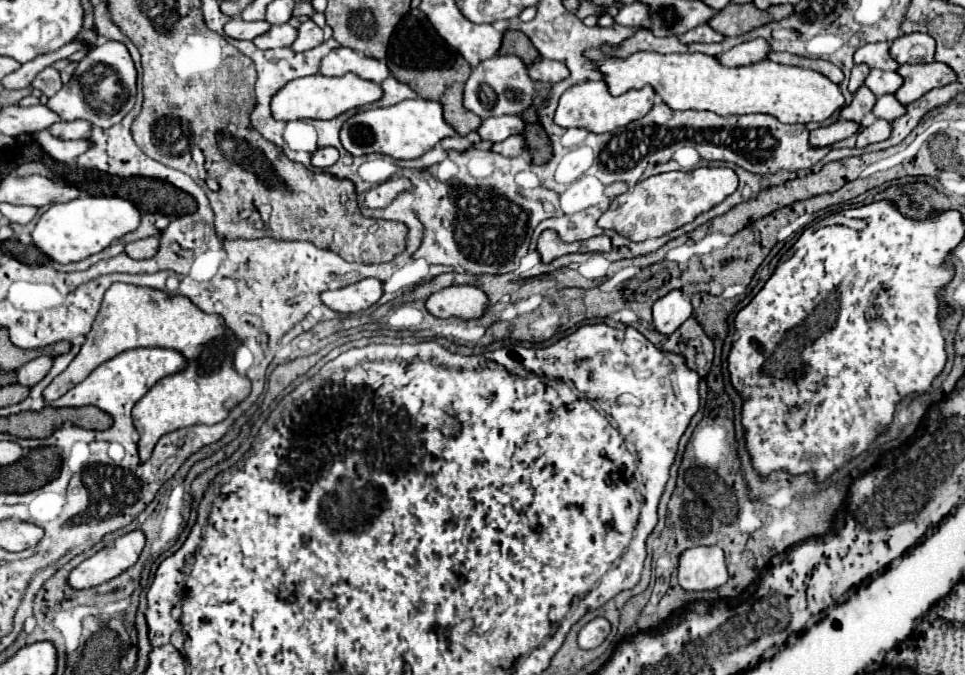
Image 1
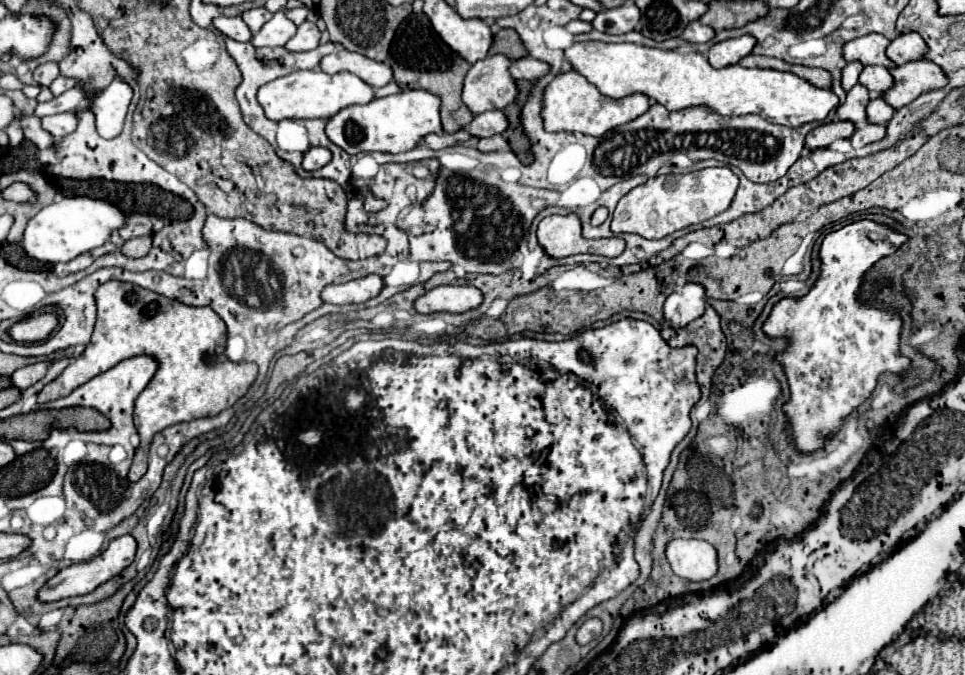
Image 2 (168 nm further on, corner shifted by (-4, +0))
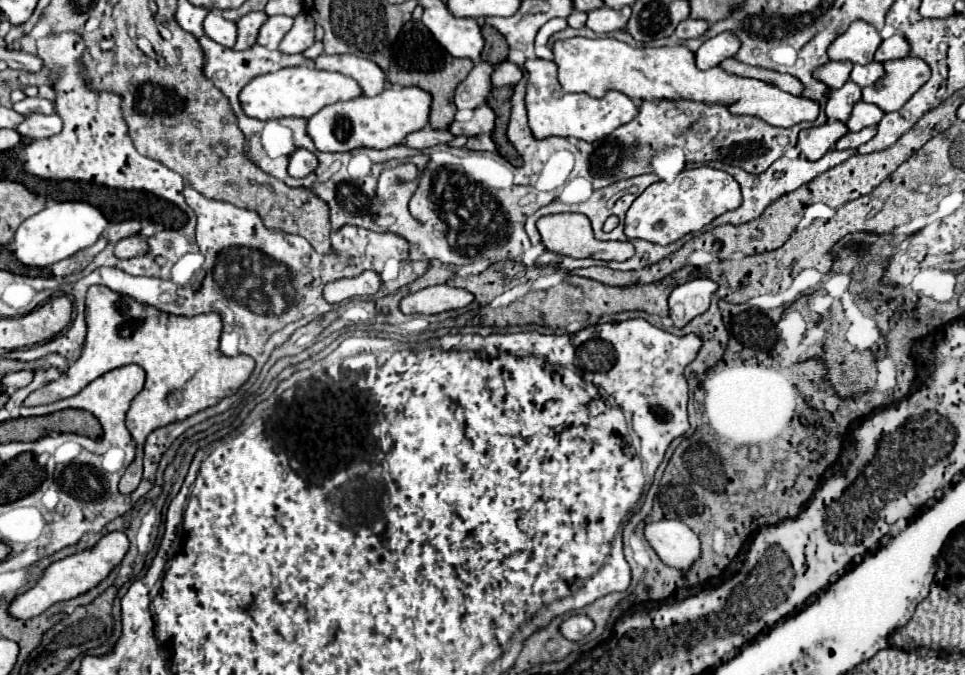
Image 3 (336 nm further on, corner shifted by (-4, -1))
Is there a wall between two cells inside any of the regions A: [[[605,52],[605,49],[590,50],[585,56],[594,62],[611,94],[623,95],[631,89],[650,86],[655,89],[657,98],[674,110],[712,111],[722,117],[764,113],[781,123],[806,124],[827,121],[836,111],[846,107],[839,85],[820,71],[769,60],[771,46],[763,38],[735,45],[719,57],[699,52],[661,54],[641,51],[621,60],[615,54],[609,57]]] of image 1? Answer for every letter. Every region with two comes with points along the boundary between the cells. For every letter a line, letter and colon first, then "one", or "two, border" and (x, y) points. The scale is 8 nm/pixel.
A: two, border (718, 57), (723, 64), (732, 67), (758, 62), (767, 58)

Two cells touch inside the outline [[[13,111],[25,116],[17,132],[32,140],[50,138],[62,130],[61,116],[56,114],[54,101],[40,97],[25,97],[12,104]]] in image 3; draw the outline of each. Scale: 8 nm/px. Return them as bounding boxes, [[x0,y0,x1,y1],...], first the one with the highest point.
[[12,97,56,117],[17,113,62,140]]

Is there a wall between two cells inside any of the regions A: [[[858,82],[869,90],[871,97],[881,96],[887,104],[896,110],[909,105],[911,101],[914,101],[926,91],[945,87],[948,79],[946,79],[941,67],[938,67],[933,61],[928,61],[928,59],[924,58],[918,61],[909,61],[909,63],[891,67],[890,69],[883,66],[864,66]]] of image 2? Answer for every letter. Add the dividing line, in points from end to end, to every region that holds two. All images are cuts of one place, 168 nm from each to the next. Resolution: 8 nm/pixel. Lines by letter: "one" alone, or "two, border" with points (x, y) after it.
A: two, border (888, 69), (892, 77), (892, 84), (881, 95)

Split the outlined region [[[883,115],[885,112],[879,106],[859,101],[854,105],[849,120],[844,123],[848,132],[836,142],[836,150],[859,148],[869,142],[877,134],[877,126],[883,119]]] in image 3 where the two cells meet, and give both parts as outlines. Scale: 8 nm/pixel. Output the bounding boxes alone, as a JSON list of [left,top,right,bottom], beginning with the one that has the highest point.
[[844,101,885,132],[836,127,877,150]]

